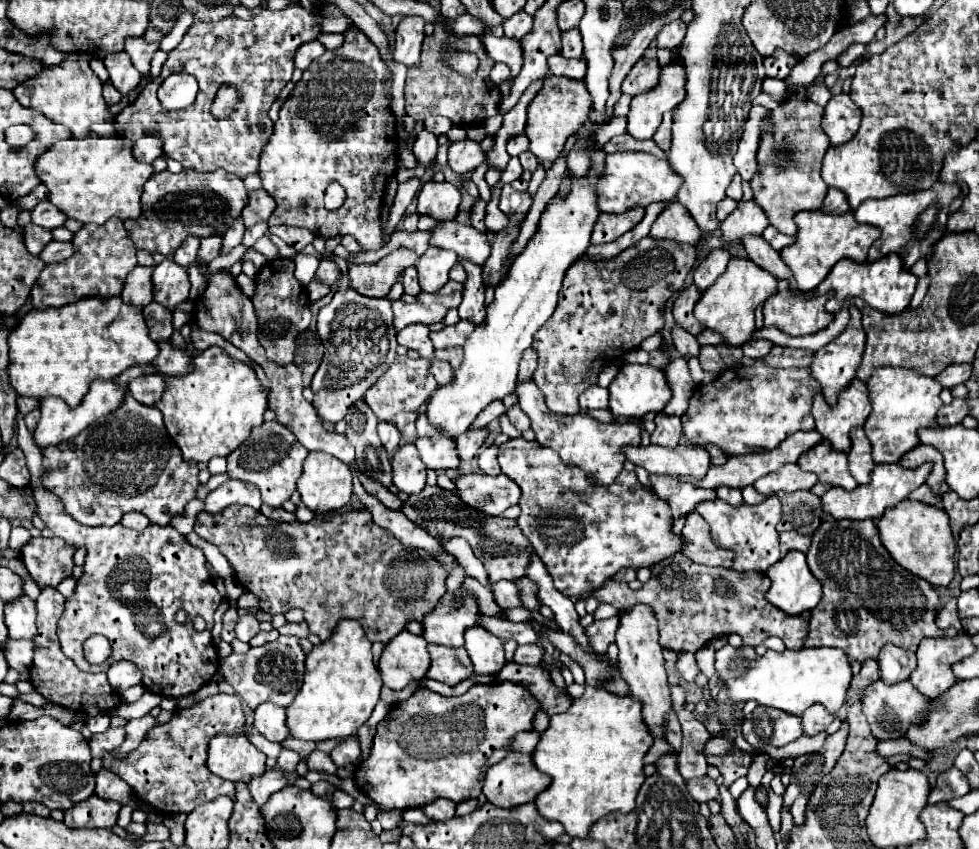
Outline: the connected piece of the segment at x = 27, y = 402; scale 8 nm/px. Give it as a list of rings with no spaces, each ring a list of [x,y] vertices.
[[[17,398],[17,420],[21,420],[25,414],[29,414],[33,408],[39,406],[39,400],[35,398]]]

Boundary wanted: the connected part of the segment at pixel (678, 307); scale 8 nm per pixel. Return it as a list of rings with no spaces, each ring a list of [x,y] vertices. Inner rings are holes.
[[[689,286],[685,290],[681,290],[681,294],[677,296],[677,300],[673,302],[673,318],[677,326],[683,326],[685,330],[695,330],[695,334],[699,334],[703,328],[697,326],[697,320],[693,318],[693,306],[699,300],[699,290],[695,286]]]

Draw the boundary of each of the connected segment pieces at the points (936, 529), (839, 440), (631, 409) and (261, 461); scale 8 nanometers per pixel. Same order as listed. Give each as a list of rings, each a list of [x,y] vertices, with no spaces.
[[[901,502],[901,506],[893,506],[893,510],[885,510],[881,520],[877,520],[877,528],[881,534],[883,546],[893,554],[893,558],[917,574],[919,578],[929,580],[933,586],[947,586],[955,576],[955,552],[957,544],[949,528],[949,518],[945,510],[921,502]]]
[[[853,380],[841,394],[837,406],[828,406],[821,393],[813,397],[811,415],[815,418],[817,432],[833,444],[835,450],[847,452],[851,428],[863,426],[871,412],[869,392],[861,380]]]
[[[623,364],[619,368],[619,374],[609,384],[609,410],[613,412],[615,420],[627,420],[627,418],[643,418],[649,412],[661,412],[667,402],[671,400],[671,390],[665,382],[665,374],[659,368],[653,366],[641,366],[641,364]]]
[[[263,422],[261,426],[251,430],[251,436],[237,450],[227,456],[227,464],[235,464],[227,466],[227,474],[235,480],[253,482],[259,488],[261,498],[267,506],[281,508],[283,502],[291,500],[295,492],[295,484],[303,472],[303,462],[307,454],[309,450],[305,450],[305,446],[297,442],[297,438],[287,426],[279,422]]]

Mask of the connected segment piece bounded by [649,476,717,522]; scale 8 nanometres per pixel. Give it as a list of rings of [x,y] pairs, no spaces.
[[[649,476],[653,482],[653,488],[661,500],[665,500],[671,506],[673,522],[677,522],[681,516],[695,510],[697,504],[705,500],[715,500],[715,490],[703,490],[687,482],[677,482],[675,476]]]

